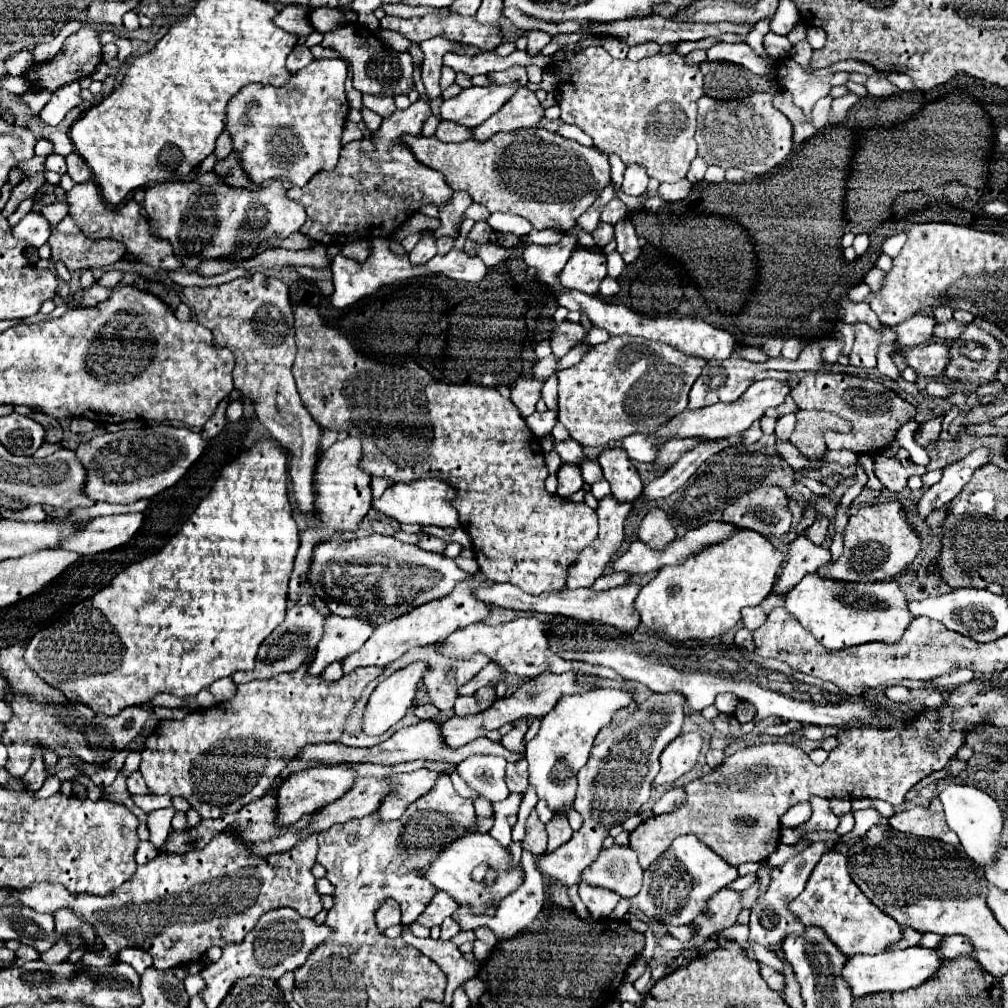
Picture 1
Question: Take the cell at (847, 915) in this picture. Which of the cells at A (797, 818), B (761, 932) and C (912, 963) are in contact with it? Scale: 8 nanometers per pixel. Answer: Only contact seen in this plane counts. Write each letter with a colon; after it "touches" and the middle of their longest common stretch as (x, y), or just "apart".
A: apart
B: touches (804, 888)
C: touches (867, 953)

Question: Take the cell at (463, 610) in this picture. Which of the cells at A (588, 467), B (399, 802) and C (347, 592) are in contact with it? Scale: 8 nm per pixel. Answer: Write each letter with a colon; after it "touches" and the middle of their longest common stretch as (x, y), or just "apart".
A: apart
B: apart
C: touches (424, 603)

